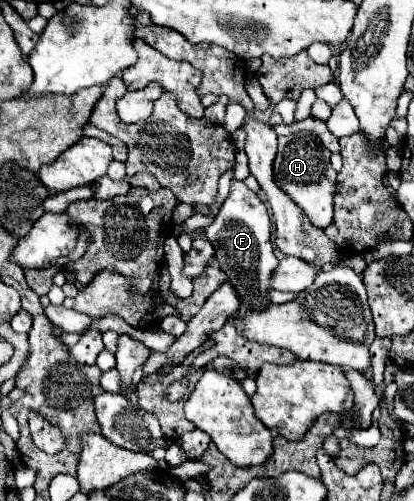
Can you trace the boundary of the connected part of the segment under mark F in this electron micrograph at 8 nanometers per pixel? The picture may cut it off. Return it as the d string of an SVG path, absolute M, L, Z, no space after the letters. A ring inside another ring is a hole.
M232 181L230 195L214 221L204 229L206 239L214 245L216 261L226 273L230 285L236 289L240 303L248 311L264 311L272 305L270 283L278 267L274 247L270 243L270 217L266 205L242 181Z

